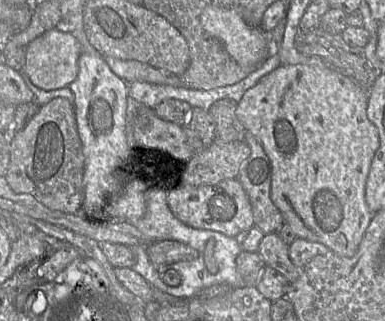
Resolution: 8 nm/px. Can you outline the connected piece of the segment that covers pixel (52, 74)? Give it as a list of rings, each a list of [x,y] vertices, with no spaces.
[[[62,24],[50,29],[34,39],[26,47],[23,72],[31,83],[46,91],[68,87],[78,74],[78,59],[82,48],[78,40]]]

